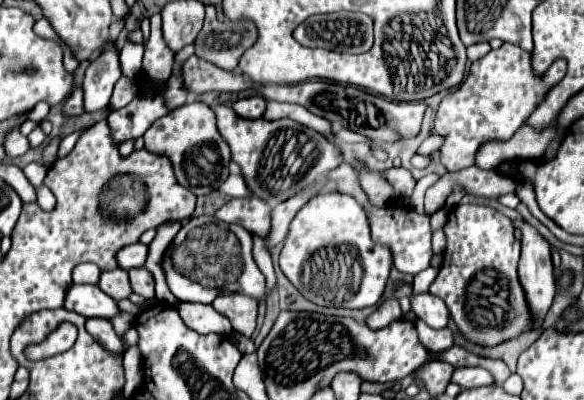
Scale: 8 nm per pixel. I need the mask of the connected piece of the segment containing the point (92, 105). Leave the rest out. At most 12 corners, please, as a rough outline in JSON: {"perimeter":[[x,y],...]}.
{"perimeter":[[113,45],[91,61],[83,79],[83,111],[109,105],[121,77]]}

